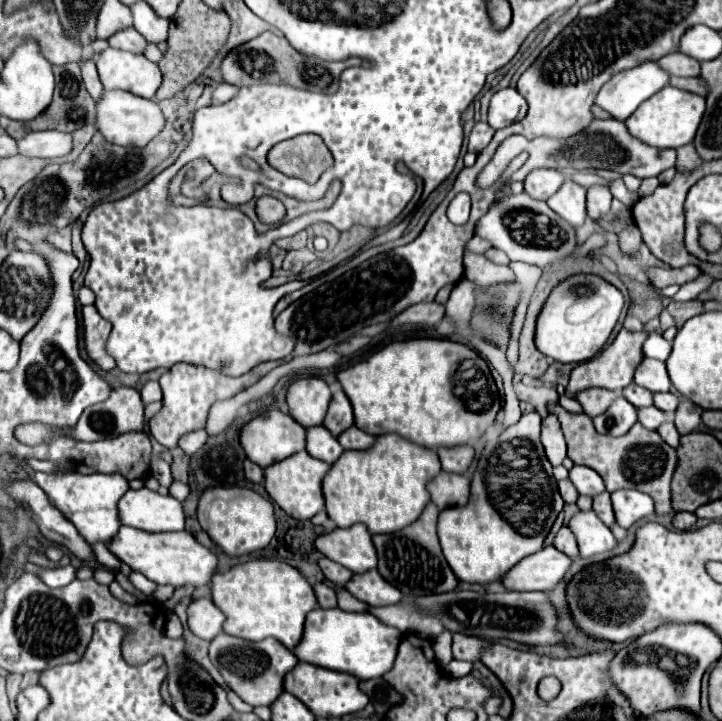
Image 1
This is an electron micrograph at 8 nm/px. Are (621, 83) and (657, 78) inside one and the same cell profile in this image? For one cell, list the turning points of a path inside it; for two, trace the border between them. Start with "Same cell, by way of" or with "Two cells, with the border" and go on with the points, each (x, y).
Same cell, by way of (639, 84)

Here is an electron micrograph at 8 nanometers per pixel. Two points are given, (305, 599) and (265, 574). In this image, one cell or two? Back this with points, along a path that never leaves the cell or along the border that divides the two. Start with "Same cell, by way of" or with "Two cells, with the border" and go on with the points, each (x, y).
Same cell, by way of (288, 607)

